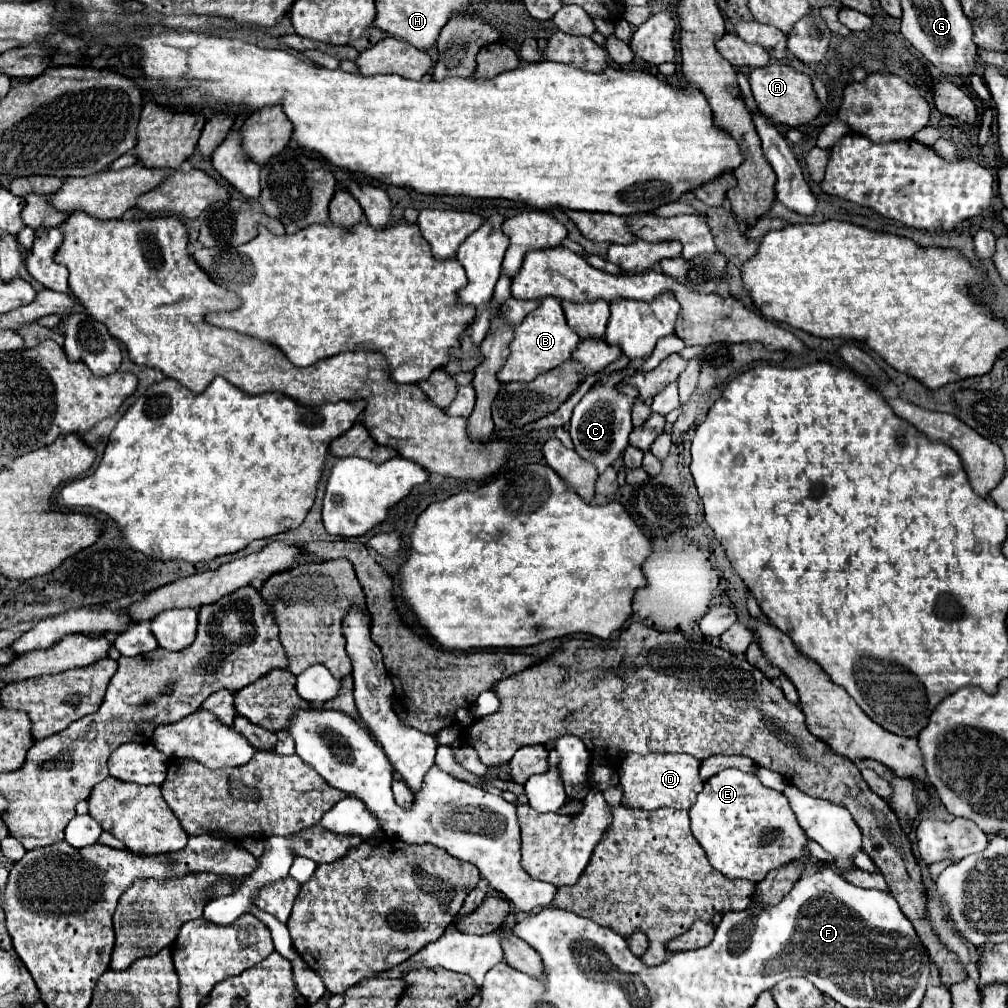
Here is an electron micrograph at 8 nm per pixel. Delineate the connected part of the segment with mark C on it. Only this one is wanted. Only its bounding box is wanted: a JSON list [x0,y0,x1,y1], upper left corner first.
[569,368,637,474]

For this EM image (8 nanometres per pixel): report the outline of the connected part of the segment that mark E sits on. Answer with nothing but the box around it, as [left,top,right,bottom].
[689,768,805,882]

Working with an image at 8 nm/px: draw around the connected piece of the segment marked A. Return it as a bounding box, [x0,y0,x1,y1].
[749,64,821,128]

